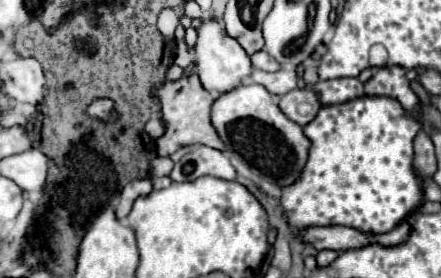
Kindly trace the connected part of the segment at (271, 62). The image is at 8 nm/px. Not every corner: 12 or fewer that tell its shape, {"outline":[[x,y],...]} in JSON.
{"outline":[[265,51],[251,55],[253,67],[277,71],[279,63]]}

